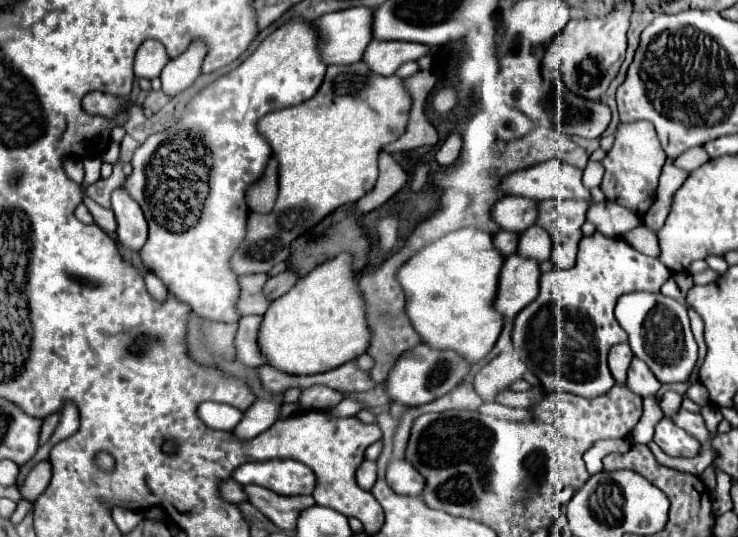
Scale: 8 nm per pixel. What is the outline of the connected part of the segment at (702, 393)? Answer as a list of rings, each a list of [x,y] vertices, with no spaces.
[[[700,382],[693,384],[687,390],[686,395],[700,406],[709,404],[708,391]]]

